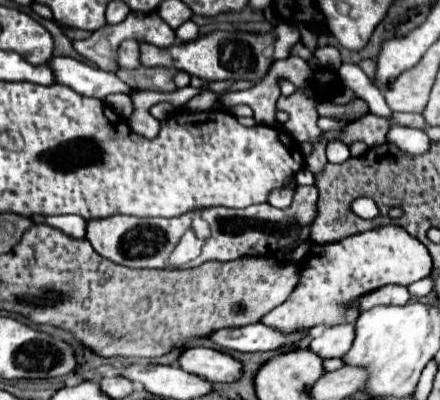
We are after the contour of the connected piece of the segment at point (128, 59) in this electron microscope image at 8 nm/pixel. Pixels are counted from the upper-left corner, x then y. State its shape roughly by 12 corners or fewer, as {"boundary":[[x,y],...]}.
{"boundary":[[125,40],[117,50],[117,64],[139,68],[139,42]]}

